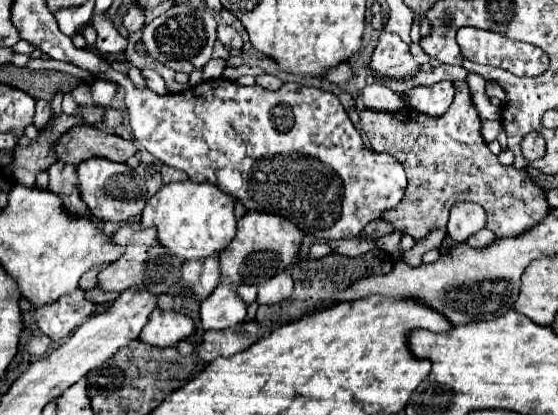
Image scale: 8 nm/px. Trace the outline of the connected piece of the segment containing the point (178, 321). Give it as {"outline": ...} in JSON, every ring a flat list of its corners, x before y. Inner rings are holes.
{"outline":[[154,311,150,315,150,321,146,325,146,329,142,329,142,339,144,343,150,343,154,347,170,347,170,345,176,345,178,341,190,337,194,333,194,321,188,317,188,315,182,315,178,311]]}

